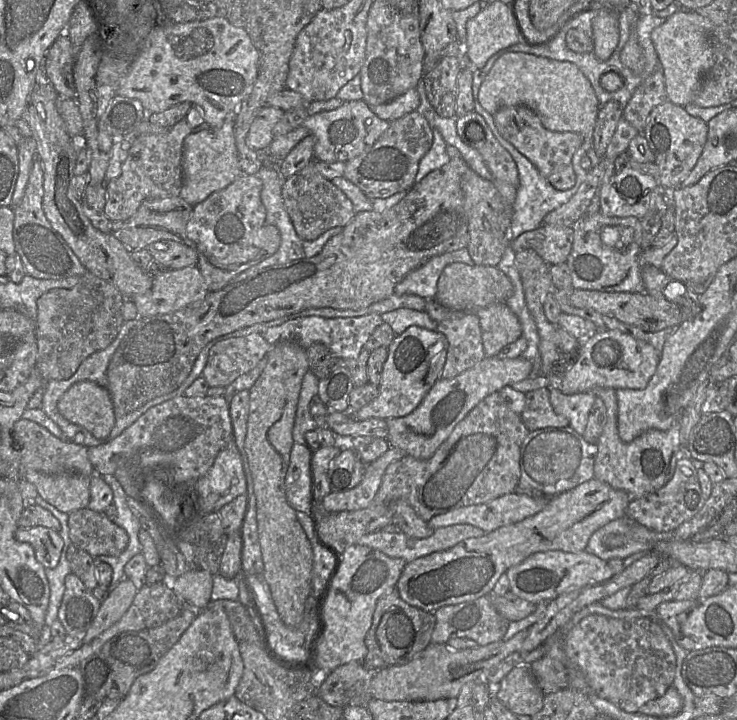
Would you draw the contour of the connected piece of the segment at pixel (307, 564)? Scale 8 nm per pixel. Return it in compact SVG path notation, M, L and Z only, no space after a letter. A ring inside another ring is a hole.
M283 341L272 345L267 357L266 367L250 389L250 407L244 447L248 456L256 496L258 537L264 564L263 574L270 587L281 620L287 626L294 627L302 621L305 603L311 594L313 549L298 521L296 510L287 501L285 476L290 461L290 452L294 444L292 430L302 379L309 370L309 363L306 349L293 341Z

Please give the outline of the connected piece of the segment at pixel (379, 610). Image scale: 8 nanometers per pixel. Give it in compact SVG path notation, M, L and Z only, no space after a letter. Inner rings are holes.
M396 589L381 596L375 607L372 625L365 637L367 654L362 661L370 671L408 663L430 643L436 625L434 612L427 612L401 599Z

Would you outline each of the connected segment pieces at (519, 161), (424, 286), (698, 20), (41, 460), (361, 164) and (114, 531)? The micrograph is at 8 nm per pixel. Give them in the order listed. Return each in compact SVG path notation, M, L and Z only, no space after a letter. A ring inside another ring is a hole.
M500 50L496 54L494 54L489 60L486 62L485 66L481 69L473 68L473 79L472 79L472 93L474 99L474 111L480 114L487 125L491 129L493 135L498 140L500 145L505 148L509 154L512 156L514 162L517 165L518 173L519 173L519 186L517 189L516 199L512 208L512 220L508 230L508 243L517 239L523 233L533 231L538 229L541 225L543 225L544 217L552 212L553 210L559 208L560 206L569 202L569 200L577 193L579 187L584 182L587 171L581 167L581 159L585 155L585 151L592 146L592 142L584 142L582 146L574 153L572 157L572 166L576 175L575 185L566 191L559 191L555 189L537 170L537 168L528 160L524 155L522 155L510 142L505 140L500 133L498 132L493 116L487 112L479 102L479 90L480 87L488 75L489 71L493 67L494 63L500 58L503 50Z
M467 248L435 256L406 275L395 286L394 293L434 299L441 273L449 264L456 262L475 265Z
M677 11L651 32L651 40L661 63L668 101L679 106L693 102L703 76L714 64L710 43L712 23L695 11Z
M24 418L19 419L13 426L12 436L19 445L18 475L20 475L20 479L24 477L27 470L35 470L45 474L73 472L87 476L91 476L94 471L88 457L88 447L69 440L60 440L36 422Z
M413 111L390 122L380 138L361 154L345 163L343 177L359 187L371 200L388 198L415 184L421 159L433 143L433 129L426 118Z
M88 507L68 513L68 526L71 543L86 551L92 557L101 555L118 556L129 543L125 529L111 521L104 512L97 512Z

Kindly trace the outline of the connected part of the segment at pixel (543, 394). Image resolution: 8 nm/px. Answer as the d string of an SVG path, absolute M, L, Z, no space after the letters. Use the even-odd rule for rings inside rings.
M548 388L530 391L525 396L525 406L521 418L529 431L547 427L569 426L569 420L554 411L550 403Z

